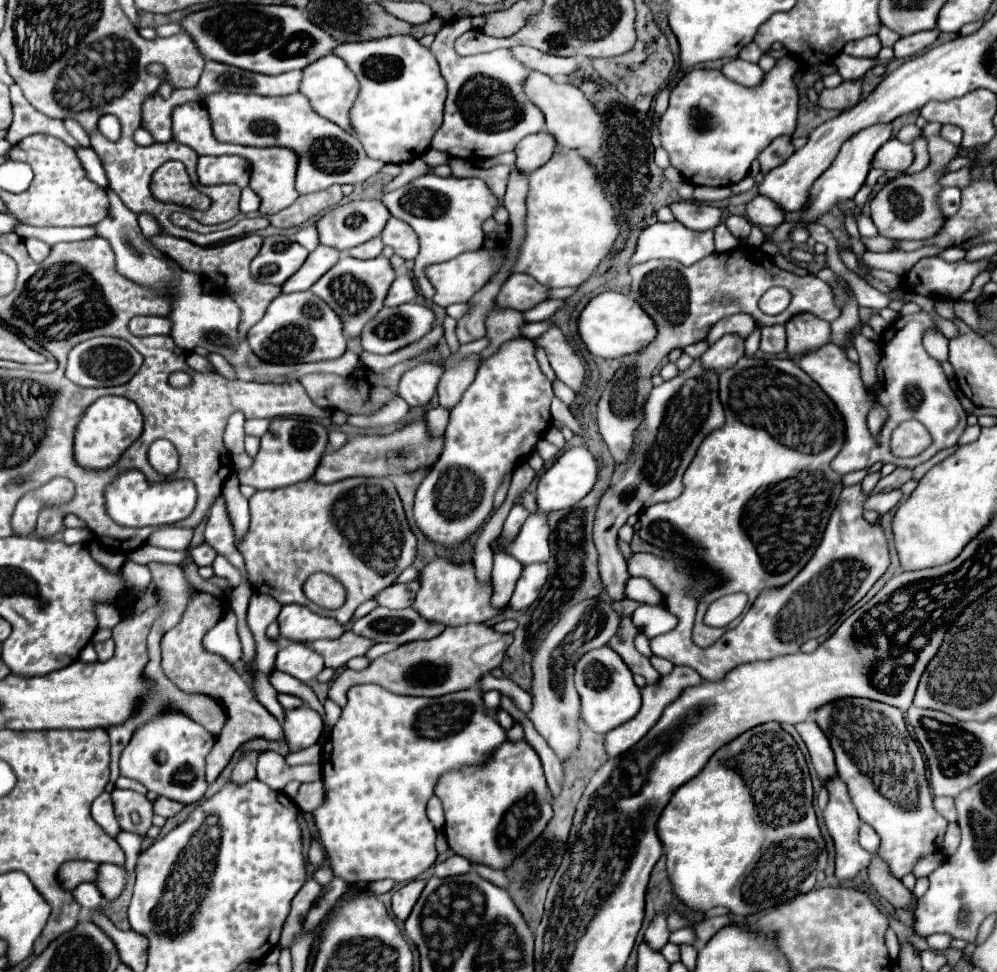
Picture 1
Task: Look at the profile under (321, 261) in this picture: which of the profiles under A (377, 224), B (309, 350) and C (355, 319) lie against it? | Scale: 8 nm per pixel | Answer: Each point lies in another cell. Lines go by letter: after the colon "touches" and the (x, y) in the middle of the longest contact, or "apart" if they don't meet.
A: touches (333, 247)
B: touches (295, 291)
C: touches (325, 272)

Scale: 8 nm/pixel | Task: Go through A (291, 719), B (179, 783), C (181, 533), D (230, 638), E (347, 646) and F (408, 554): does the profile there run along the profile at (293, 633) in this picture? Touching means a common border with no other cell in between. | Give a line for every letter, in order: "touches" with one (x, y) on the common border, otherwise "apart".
A: apart
B: apart
C: apart
D: apart
E: touches (327, 639)
F: touches (315, 612)

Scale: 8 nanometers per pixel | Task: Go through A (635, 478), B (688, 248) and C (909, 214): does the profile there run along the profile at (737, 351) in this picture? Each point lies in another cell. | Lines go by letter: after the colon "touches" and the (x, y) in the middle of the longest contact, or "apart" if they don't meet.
A: touches (707, 368)
B: apart
C: apart

